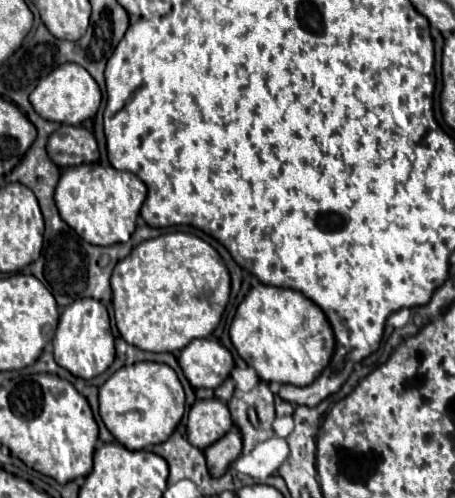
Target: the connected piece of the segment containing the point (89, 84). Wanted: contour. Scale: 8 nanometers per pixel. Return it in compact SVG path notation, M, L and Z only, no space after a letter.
M62 64L56 70L52 70L46 78L42 78L36 86L36 90L30 94L30 102L34 110L50 122L58 124L72 124L80 126L84 120L94 118L98 106L100 106L102 94L96 84L96 80L78 64Z

